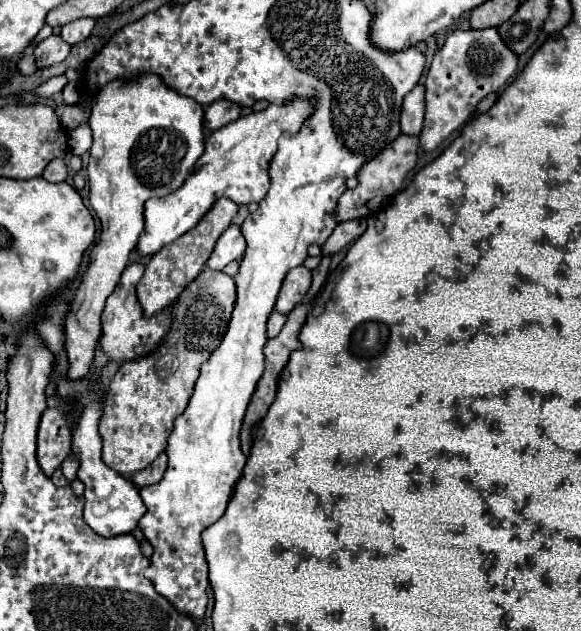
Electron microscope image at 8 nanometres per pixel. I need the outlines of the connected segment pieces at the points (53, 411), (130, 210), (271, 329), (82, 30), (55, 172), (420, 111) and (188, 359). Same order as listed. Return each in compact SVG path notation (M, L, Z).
M47 408L37 432L37 462L45 476L51 476L71 452L71 430L61 408Z
M147 74L137 82L115 80L107 84L101 94L97 94L89 118L93 130L93 146L89 158L89 202L101 220L99 242L89 254L89 268L81 278L79 290L71 302L71 310L65 320L65 338L67 338L67 358L69 358L69 378L83 378L93 364L93 352L97 338L101 336L101 312L105 308L107 296L119 282L123 268L129 262L131 250L137 246L139 234L145 228L145 202L149 198L165 198L183 186L185 178L195 168L197 160L205 152L205 110L195 100L177 94L169 88L159 76Z
M273 310L271 312L271 318L269 318L269 322L267 322L267 336L269 338L273 338L273 336L277 336L279 332L281 332L281 328L283 328L283 324L285 324L285 314L281 314L281 312L277 312L277 310Z
M93 18L73 20L73 22L69 22L69 24L65 24L65 26L61 28L61 38L63 38L67 44L73 46L73 44L85 40L85 38L91 34L93 26L95 26L95 20L93 20Z
M53 158L43 170L43 178L47 182L63 182L67 178L67 166L63 158Z
M417 84L403 100L401 132L409 136L419 136L419 130L423 130L423 114L425 114L425 86Z
M203 268L203 272L171 306L171 328L153 354L123 362L109 384L99 422L99 434L103 436L103 462L109 468L119 474L133 474L143 470L165 450L175 418L181 416L189 404L203 362L207 362L227 332L233 306L233 276Z

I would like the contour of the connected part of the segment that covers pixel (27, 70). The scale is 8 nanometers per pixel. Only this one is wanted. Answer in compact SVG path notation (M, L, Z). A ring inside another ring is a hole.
M27 52L27 54L19 60L19 72L21 72L23 76L31 76L35 70L37 70L37 68L35 68L35 58Z

